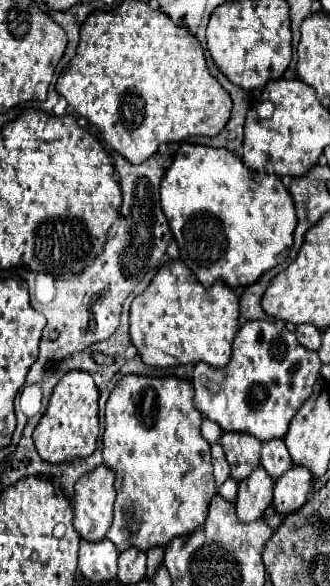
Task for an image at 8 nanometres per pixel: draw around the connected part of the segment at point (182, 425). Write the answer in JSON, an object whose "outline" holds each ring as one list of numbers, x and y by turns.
{"outline":[[123,375,113,387,105,407,105,433,103,433,103,461,117,473,115,489,115,519,107,531,119,551,139,547,165,547,173,537,187,535,203,525,207,505,217,493,211,473,211,449,201,437,203,415,193,407,193,387,185,379,175,377,149,377,149,375]]}

